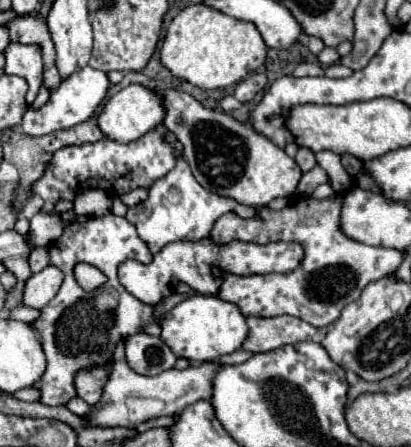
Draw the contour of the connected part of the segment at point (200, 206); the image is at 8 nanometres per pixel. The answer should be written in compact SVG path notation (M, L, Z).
M173 132L167 134L167 140L173 144L175 148L175 154L179 158L177 166L161 180L157 180L151 190L149 190L149 198L143 200L141 204L129 208L127 212L127 220L137 228L137 234L139 238L149 246L149 250L153 254L157 254L163 246L171 244L171 242L177 242L177 240L201 240L201 238L207 238L215 220L227 212L235 212L239 214L241 218L251 218L255 216L255 208L249 208L249 206L243 206L239 202L235 202L233 198L225 198L225 196L219 196L219 194L213 194L213 192L207 192L191 174L191 168L189 164L185 162L183 158L183 146L181 142L175 138Z

